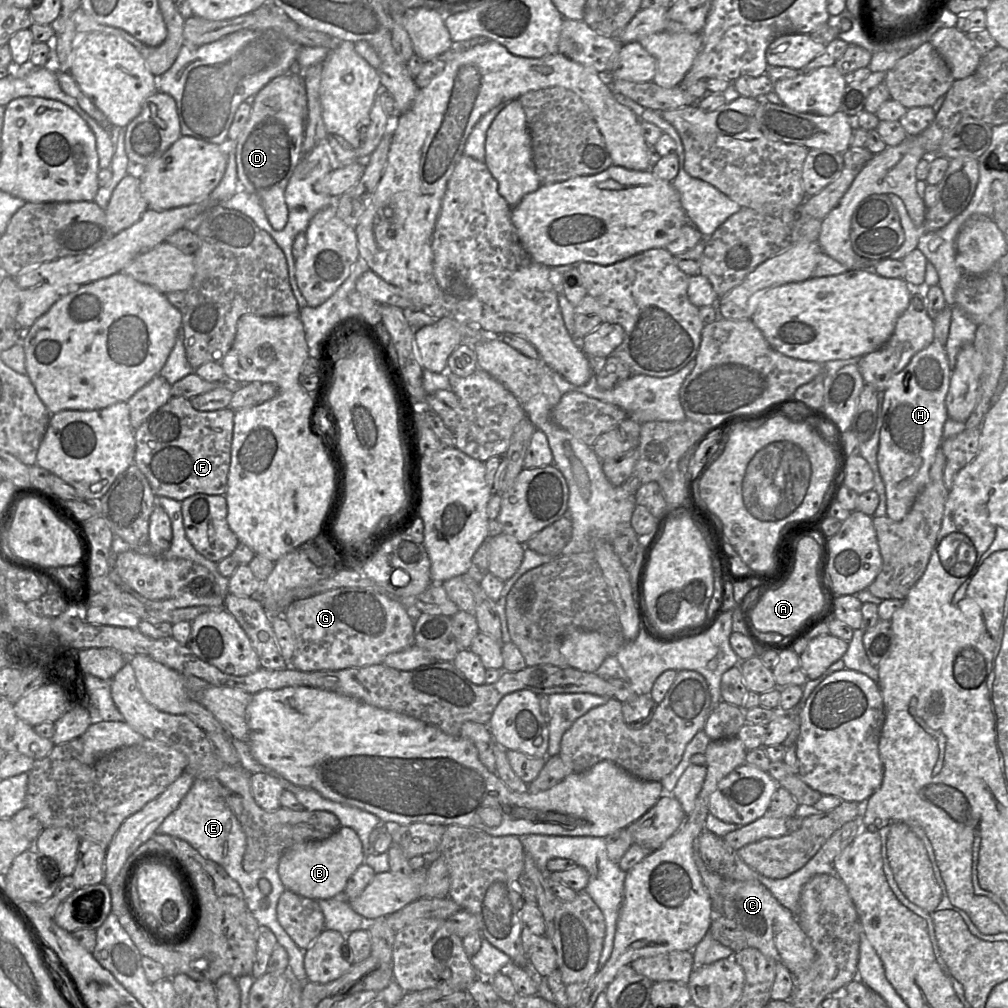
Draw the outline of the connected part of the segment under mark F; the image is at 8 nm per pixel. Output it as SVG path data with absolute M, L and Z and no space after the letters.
M172 397L165 405L147 418L147 420L135 431L136 450L134 464L145 475L156 497L164 496L182 502L186 498L198 493L207 495L225 495L231 462L234 414L235 410L230 407L215 411L198 411L192 407L190 400L183 397Z

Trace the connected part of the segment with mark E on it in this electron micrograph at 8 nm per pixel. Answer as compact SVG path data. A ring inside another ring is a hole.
M195 779L188 793L181 800L178 808L159 826L157 833L167 834L188 842L204 858L219 864L228 875L241 887L247 905L260 926L269 928L275 935L278 944L283 946L289 957L289 974L301 982L309 982L304 967L305 950L300 949L285 932L277 919L277 905L281 894L286 890L282 883L278 868L254 870L246 872L242 866L246 850L245 833L223 797L212 785L204 780ZM267 879L271 885L269 894L264 895L258 882Z

